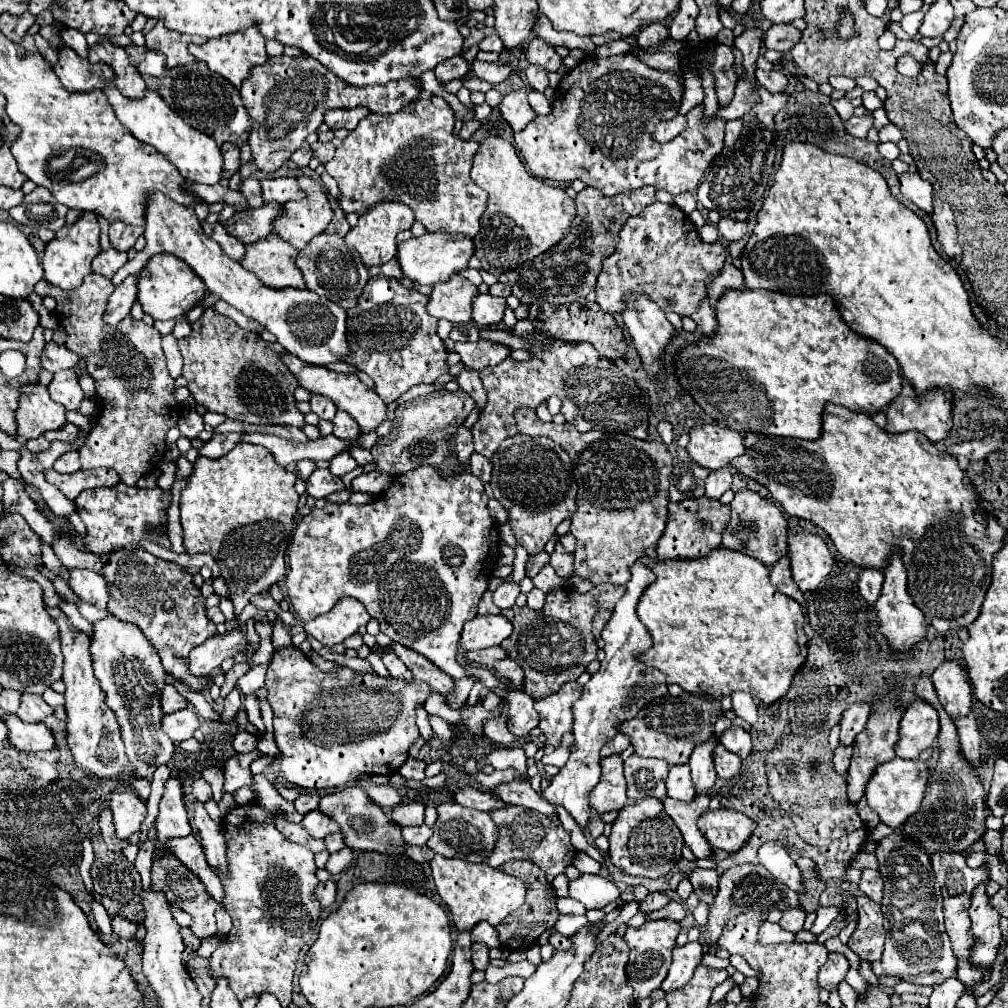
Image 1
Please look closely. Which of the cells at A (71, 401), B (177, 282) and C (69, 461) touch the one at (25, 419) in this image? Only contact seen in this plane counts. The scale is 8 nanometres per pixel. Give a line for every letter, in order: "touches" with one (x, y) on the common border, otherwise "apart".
A: touches (55, 400)
B: apart
C: apart

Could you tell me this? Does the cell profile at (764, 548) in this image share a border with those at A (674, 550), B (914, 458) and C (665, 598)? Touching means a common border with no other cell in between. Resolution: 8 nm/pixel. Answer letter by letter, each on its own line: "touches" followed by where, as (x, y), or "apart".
A: touches (727, 524)
B: touches (780, 507)
C: touches (745, 554)

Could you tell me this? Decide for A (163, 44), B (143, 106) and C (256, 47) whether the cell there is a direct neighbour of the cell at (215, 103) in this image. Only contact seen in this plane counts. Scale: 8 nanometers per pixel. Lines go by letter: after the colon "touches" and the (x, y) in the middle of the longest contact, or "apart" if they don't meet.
A: touches (182, 65)
B: touches (183, 118)
C: touches (218, 73)

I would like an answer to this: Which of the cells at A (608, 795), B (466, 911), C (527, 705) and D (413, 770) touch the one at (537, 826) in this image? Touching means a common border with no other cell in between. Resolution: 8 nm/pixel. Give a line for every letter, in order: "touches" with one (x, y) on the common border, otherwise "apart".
A: apart
B: touches (492, 866)
C: apart
D: apart

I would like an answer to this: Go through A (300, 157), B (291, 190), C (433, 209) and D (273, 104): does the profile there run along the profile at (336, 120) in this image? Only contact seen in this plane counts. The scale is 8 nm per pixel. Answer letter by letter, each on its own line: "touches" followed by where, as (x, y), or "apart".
A: apart
B: apart
C: touches (359, 121)
D: touches (345, 108)

